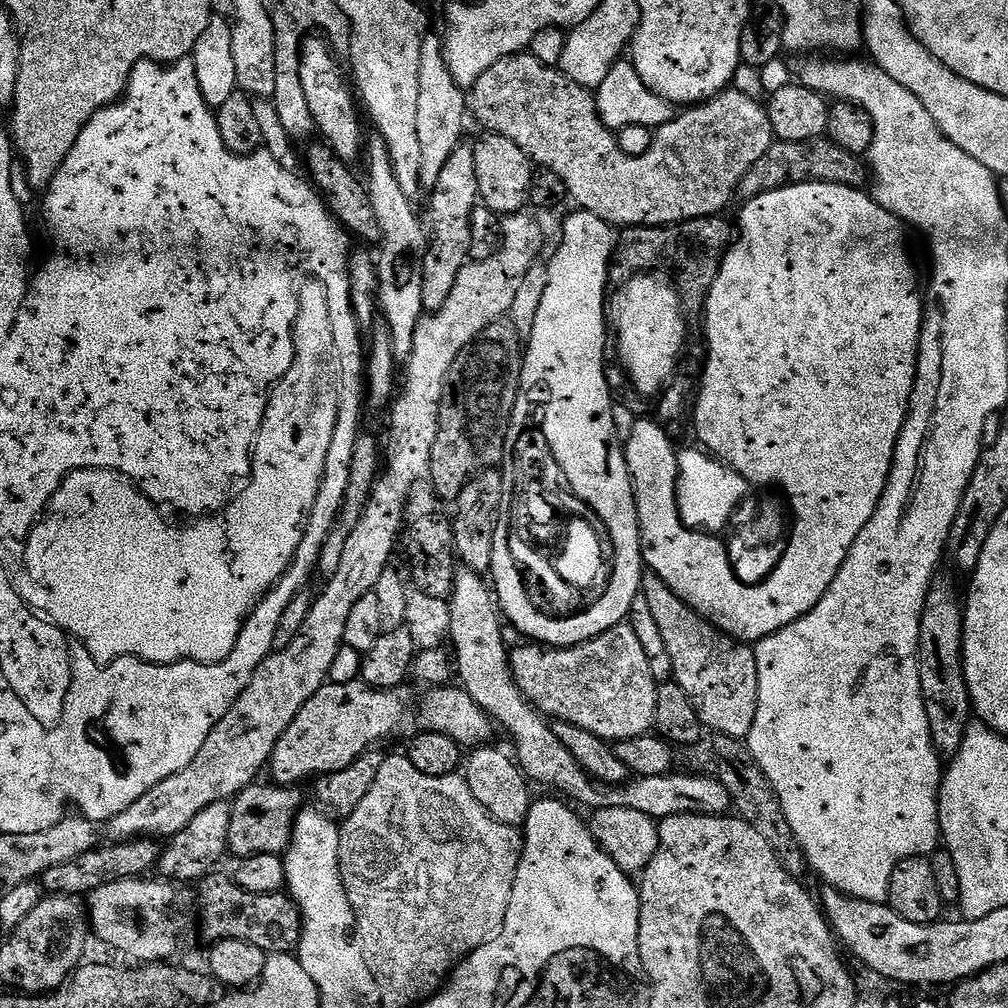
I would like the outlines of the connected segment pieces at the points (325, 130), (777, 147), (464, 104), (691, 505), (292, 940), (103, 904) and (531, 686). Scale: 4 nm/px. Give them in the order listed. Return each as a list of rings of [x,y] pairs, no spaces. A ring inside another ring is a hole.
[[[320,38],[309,39],[303,45],[300,54],[299,78],[302,82],[302,90],[310,106],[313,125],[325,136],[321,137],[336,152],[338,159],[353,162],[352,160],[362,156],[362,149],[366,144],[366,135],[364,136],[363,130],[360,129],[360,116],[356,113],[357,101],[346,79],[345,69],[343,72],[339,62],[335,60],[337,57],[333,49],[323,39],[320,39],[321,41],[316,39]],[[344,76],[346,81],[344,81]],[[352,96],[354,101],[352,101]]]
[[[821,138],[810,142],[776,140],[770,146],[770,150],[766,150],[766,154],[762,154],[758,162],[754,162],[750,174],[742,178],[739,195],[744,196],[745,201],[750,201],[770,190],[785,188],[788,184],[813,184],[814,182],[849,184],[851,188],[863,189],[869,180],[869,165],[861,157],[842,150],[842,146],[838,146],[830,139]]]
[[[425,35],[422,50],[422,66],[418,74],[418,150],[422,150],[421,189],[431,190],[442,174],[450,154],[459,148],[464,136],[464,115],[470,112],[466,92],[456,83],[452,72],[444,60],[444,45],[439,35]]]
[[[703,447],[684,448],[674,456],[674,479],[676,481],[676,512],[680,520],[694,532],[720,534],[732,520],[736,507],[750,491],[747,480],[742,479],[723,460],[717,460]]]
[[[221,874],[205,876],[199,881],[200,904],[204,909],[200,912],[200,928],[208,942],[218,940],[241,940],[250,942],[250,946],[258,946],[258,950],[269,954],[292,954],[297,951],[300,942],[300,925],[302,917],[292,897],[283,891],[270,894],[250,894],[237,886],[235,879],[228,880]]]
[[[137,878],[134,880],[119,880],[110,882],[106,886],[98,886],[98,890],[87,893],[86,904],[92,907],[92,928],[96,936],[104,944],[109,944],[116,952],[125,952],[129,961],[140,964],[159,964],[173,959],[172,955],[180,948],[180,920],[176,917],[176,891],[175,883],[163,878],[148,880],[150,878]]]
[[[631,623],[614,626],[598,634],[598,638],[590,638],[573,648],[546,648],[535,642],[525,645],[525,648],[511,649],[512,676],[516,679],[517,688],[541,716],[590,730],[590,734],[609,742],[638,738],[653,731],[658,682],[654,674],[650,674],[650,658],[646,658],[646,650],[642,650],[642,642],[638,642]]]

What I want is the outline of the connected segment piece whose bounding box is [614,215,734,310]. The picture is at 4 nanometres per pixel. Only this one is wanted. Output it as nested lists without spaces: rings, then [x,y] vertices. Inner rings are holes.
[[[723,215],[703,216],[661,228],[623,229],[618,236],[615,263],[620,263],[621,270],[628,272],[626,274],[656,273],[667,278],[674,285],[676,295],[689,309],[703,309],[714,286],[714,278],[720,273],[724,253],[734,240],[733,225],[731,228],[724,219]]]

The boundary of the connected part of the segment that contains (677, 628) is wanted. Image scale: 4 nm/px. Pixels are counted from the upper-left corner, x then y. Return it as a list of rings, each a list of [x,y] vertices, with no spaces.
[[[645,571],[640,578],[642,599],[646,606],[650,606],[650,614],[654,614],[654,622],[658,625],[658,631],[662,634],[662,642],[666,644],[666,654],[670,654],[670,666],[672,667],[672,680],[690,698],[690,702],[696,707],[696,713],[701,724],[709,733],[717,736],[729,736],[735,740],[744,740],[754,726],[754,714],[758,710],[758,666],[756,665],[756,653],[747,643],[731,639],[723,632],[698,615],[689,604],[684,604],[652,572]]]

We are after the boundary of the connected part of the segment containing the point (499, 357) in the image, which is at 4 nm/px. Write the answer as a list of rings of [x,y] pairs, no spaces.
[[[507,319],[496,320],[490,326],[486,326],[486,330],[482,330],[482,334],[478,334],[478,338],[474,338],[474,342],[470,342],[458,354],[458,358],[454,358],[454,366],[450,366],[450,374],[448,375],[448,387],[440,403],[440,417],[438,418],[438,434],[434,438],[434,450],[432,451],[432,461],[430,462],[430,481],[436,487],[436,492],[440,496],[448,496],[455,498],[457,494],[464,489],[468,481],[474,479],[480,472],[485,472],[487,468],[499,469],[504,462],[504,450],[508,442],[509,431],[508,423],[512,420],[512,411],[516,408],[516,395],[520,392],[520,369],[522,367],[522,337],[511,322]]]

